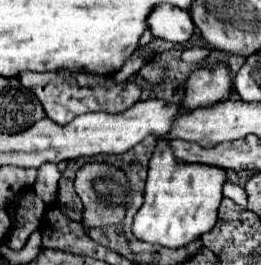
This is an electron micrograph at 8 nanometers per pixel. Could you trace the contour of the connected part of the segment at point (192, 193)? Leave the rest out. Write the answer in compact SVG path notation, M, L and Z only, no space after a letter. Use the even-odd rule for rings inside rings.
M158 138L156 150L150 158L150 170L144 190L144 204L134 216L132 232L138 240L178 248L208 232L216 222L216 210L222 200L222 186L226 170L218 166L188 164L174 158L170 138Z

